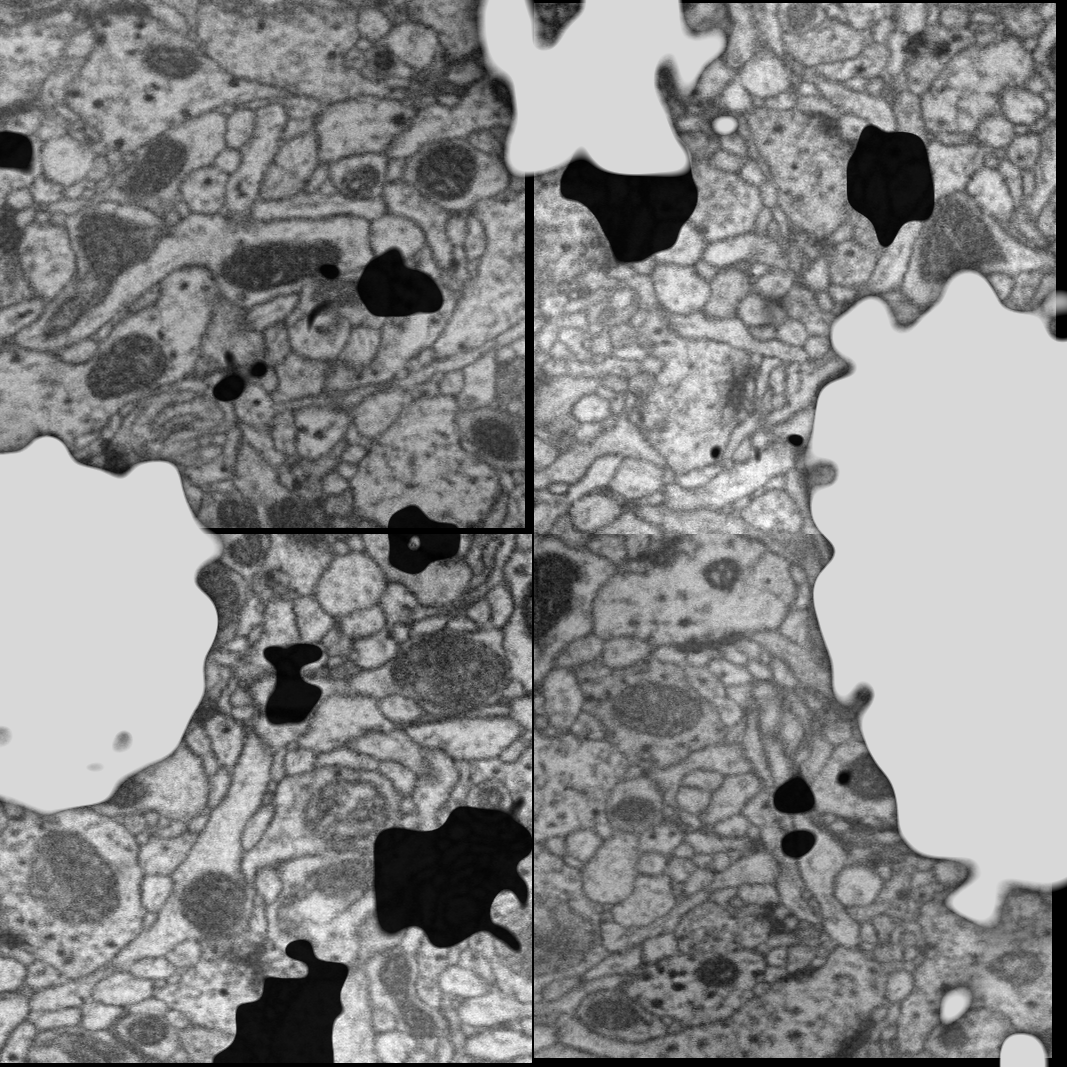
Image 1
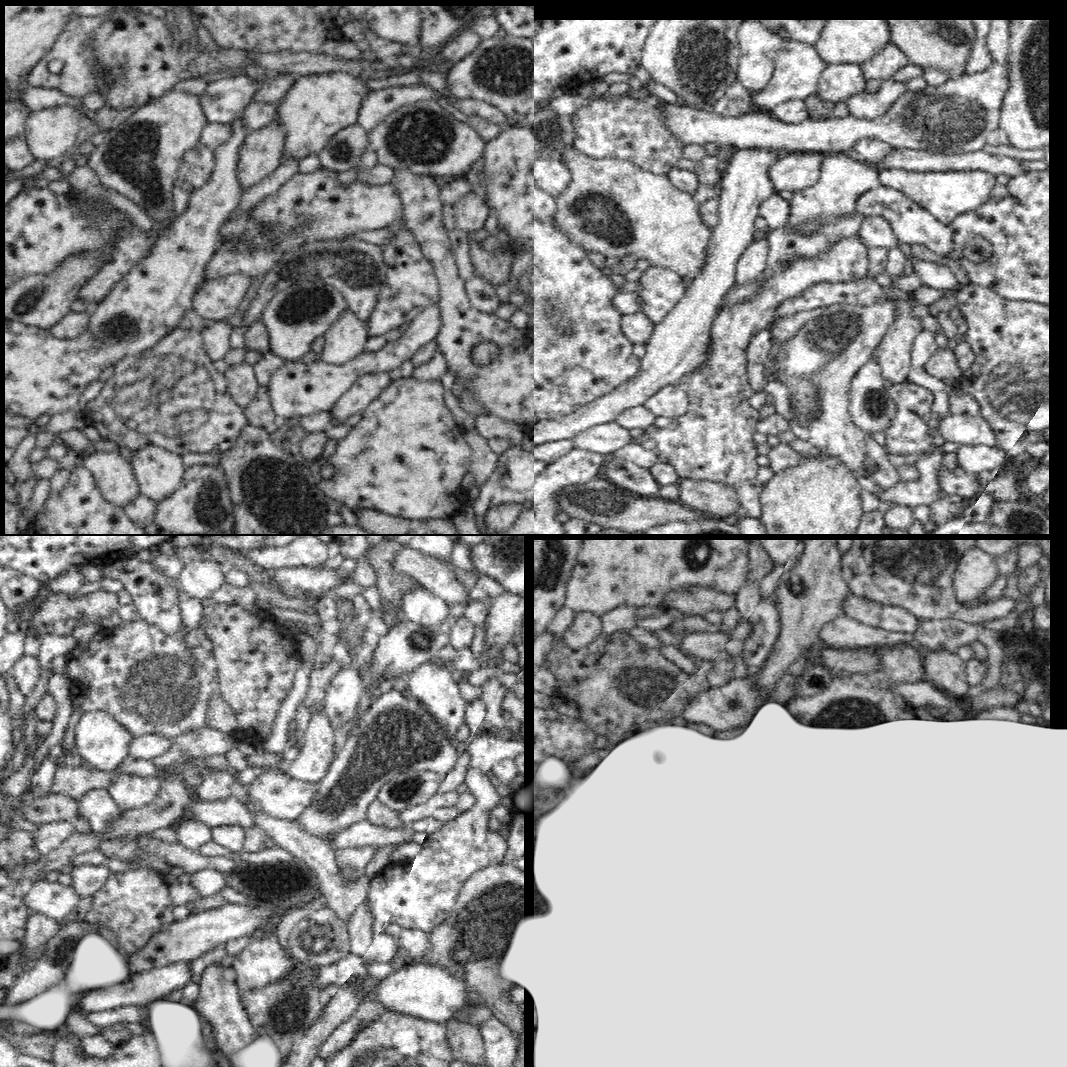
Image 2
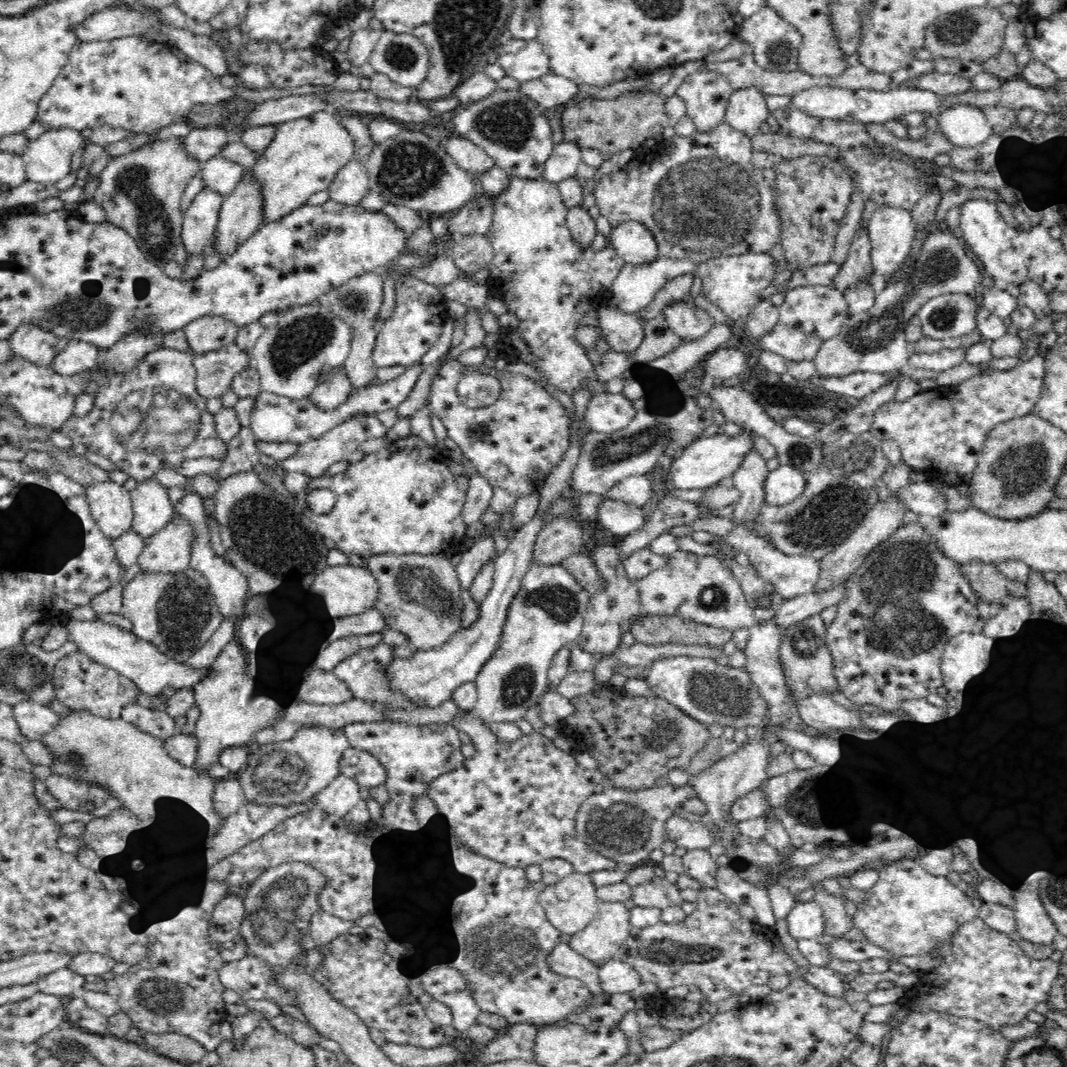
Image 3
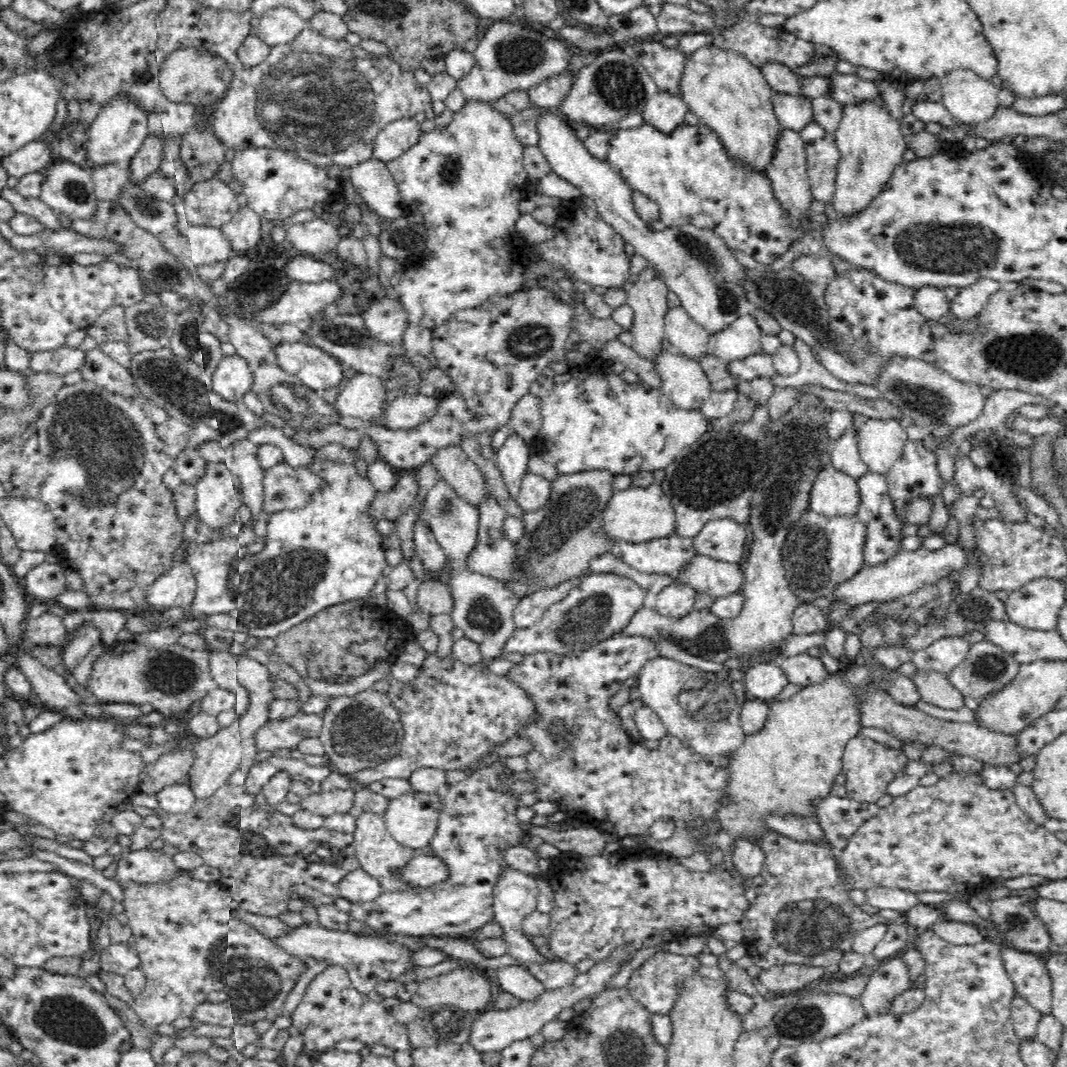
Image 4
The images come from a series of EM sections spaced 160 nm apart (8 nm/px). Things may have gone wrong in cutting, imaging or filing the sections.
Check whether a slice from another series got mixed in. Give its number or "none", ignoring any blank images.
none

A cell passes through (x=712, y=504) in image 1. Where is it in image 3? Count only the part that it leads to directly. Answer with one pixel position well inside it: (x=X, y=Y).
(x=621, y=519)

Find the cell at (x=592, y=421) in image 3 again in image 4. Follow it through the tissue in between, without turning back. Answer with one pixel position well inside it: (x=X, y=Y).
(x=386, y=320)

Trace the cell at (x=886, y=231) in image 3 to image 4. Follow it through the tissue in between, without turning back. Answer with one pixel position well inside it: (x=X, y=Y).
(x=120, y=127)

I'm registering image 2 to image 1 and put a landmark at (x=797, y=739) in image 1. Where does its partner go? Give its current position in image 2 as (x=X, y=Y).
(x=779, y=685)

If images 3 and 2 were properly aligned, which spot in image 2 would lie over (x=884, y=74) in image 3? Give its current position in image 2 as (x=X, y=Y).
(x=336, y=553)

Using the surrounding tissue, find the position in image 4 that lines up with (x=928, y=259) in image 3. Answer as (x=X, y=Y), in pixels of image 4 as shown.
(x=90, y=122)

